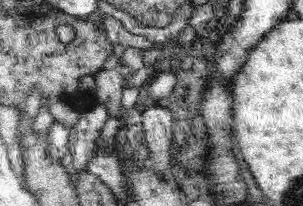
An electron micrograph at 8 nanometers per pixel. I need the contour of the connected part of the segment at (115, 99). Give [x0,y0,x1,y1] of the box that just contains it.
[94,69,127,125]

